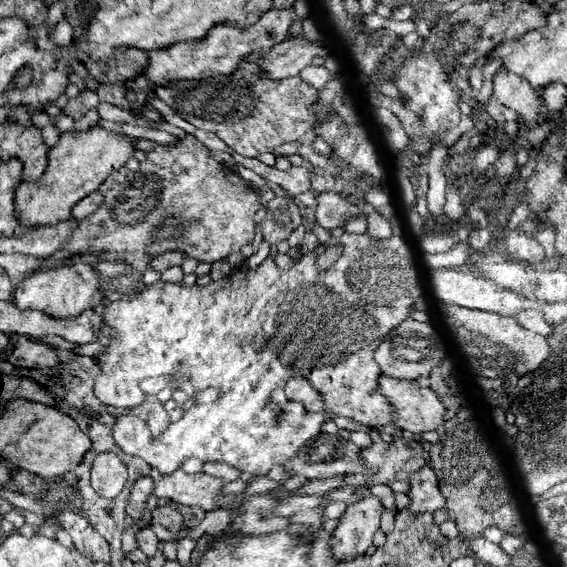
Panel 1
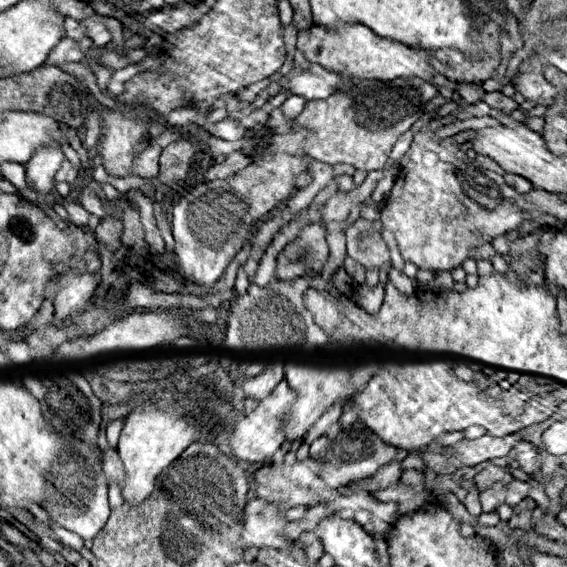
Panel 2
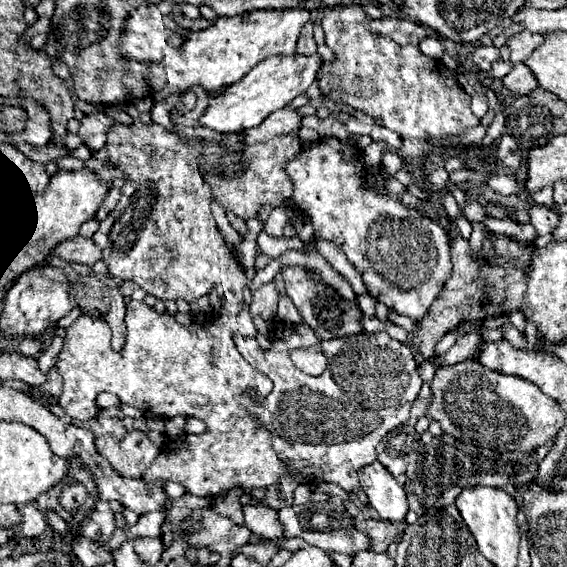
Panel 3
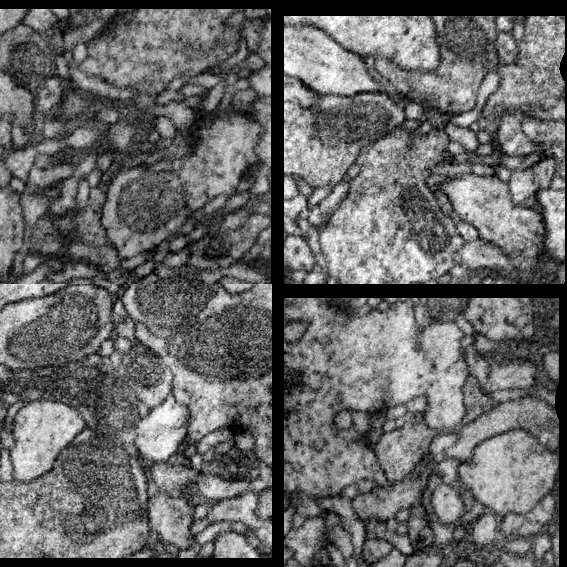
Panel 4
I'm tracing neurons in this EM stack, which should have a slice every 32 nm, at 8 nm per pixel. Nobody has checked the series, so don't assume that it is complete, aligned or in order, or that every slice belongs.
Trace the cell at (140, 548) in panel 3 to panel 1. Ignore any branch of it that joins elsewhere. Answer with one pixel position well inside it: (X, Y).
(167, 516)

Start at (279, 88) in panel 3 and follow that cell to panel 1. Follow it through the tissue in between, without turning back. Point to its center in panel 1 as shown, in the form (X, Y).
(200, 60)

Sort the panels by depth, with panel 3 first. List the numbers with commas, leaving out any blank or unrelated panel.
3, 4, 2, 1

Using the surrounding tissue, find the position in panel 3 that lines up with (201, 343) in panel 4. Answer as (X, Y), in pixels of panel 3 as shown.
(346, 418)

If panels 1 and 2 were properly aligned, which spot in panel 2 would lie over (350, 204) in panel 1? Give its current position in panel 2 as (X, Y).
(289, 243)

